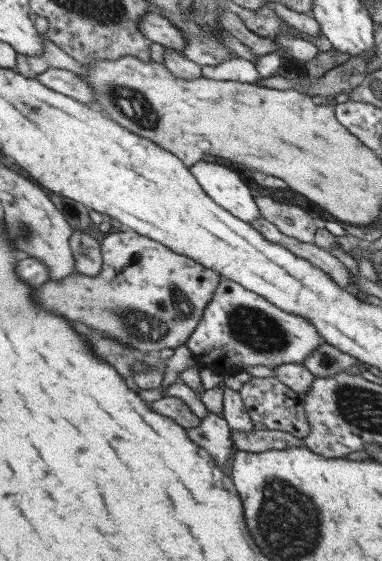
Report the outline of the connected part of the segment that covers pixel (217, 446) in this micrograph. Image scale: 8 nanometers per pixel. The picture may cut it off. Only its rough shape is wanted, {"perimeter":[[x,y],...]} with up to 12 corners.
{"perimeter":[[207,411],[188,441],[223,467],[233,453],[223,417]]}

